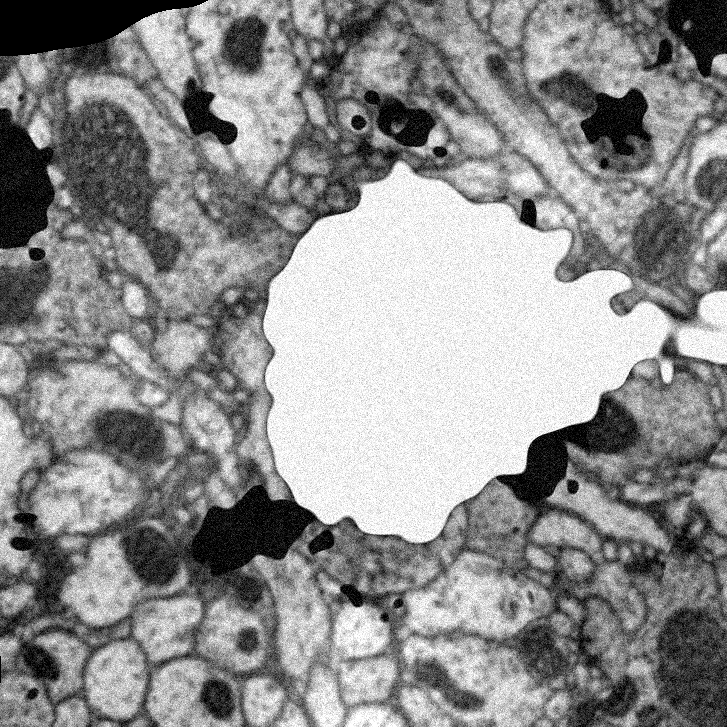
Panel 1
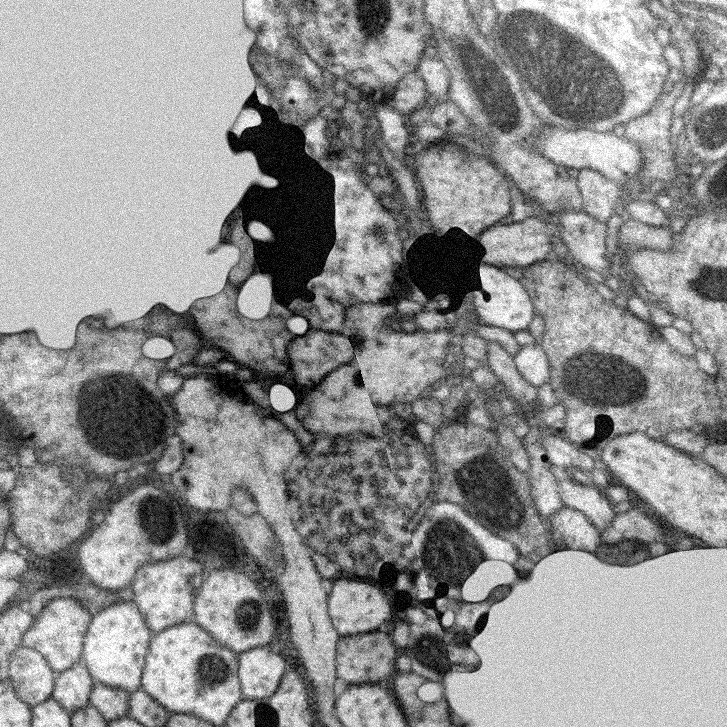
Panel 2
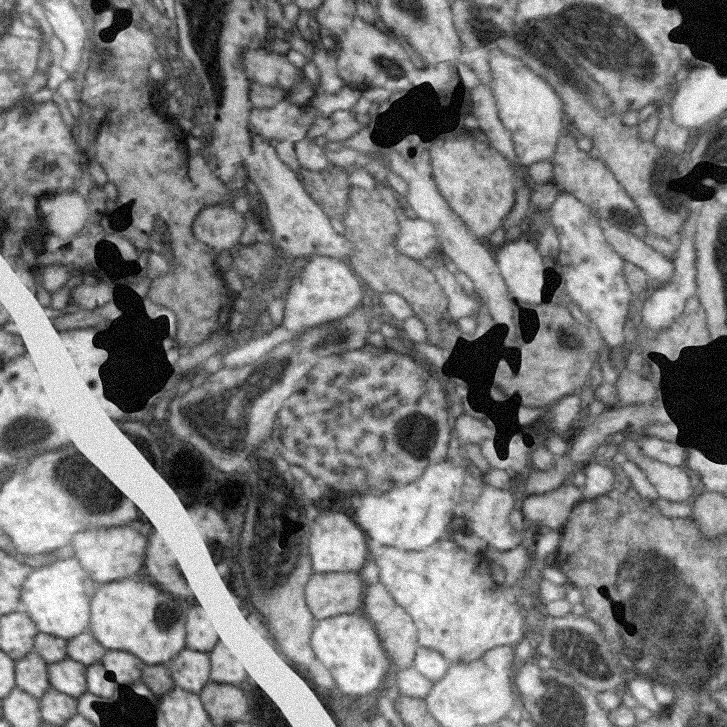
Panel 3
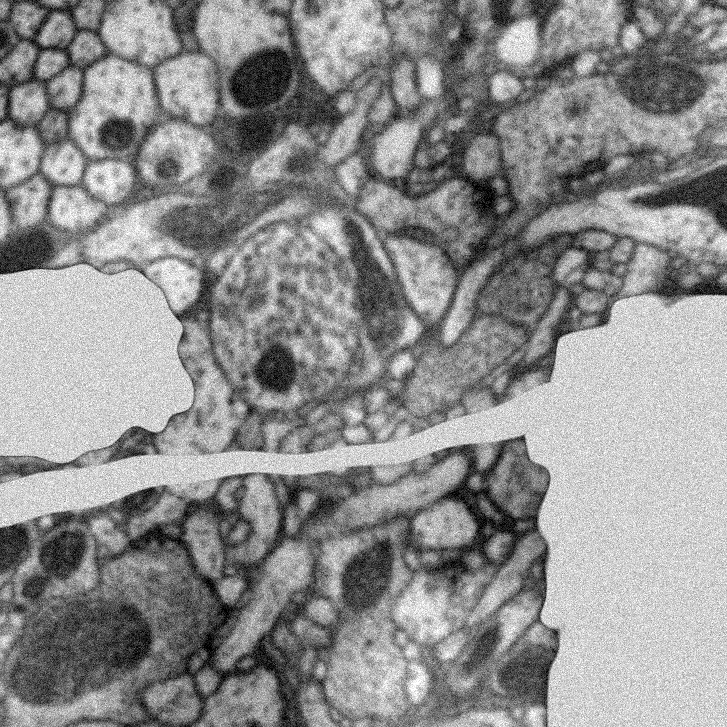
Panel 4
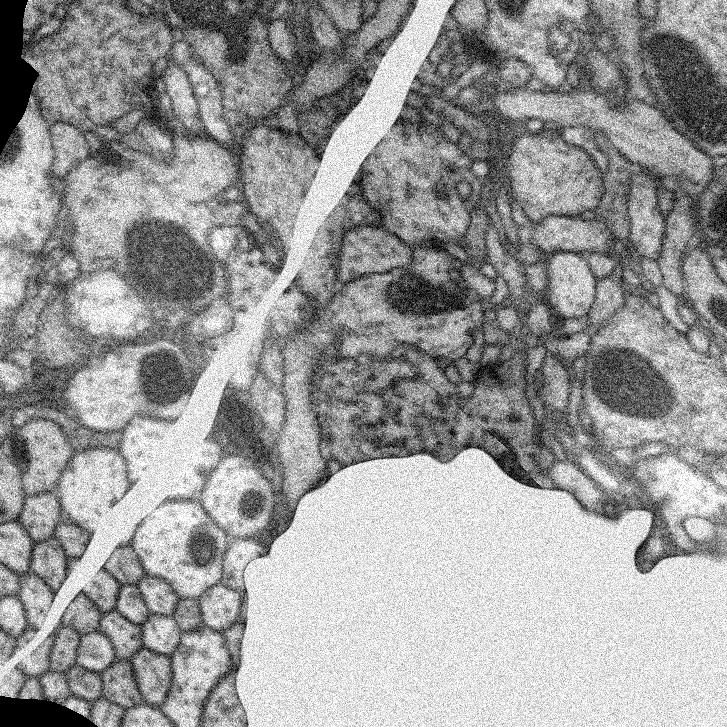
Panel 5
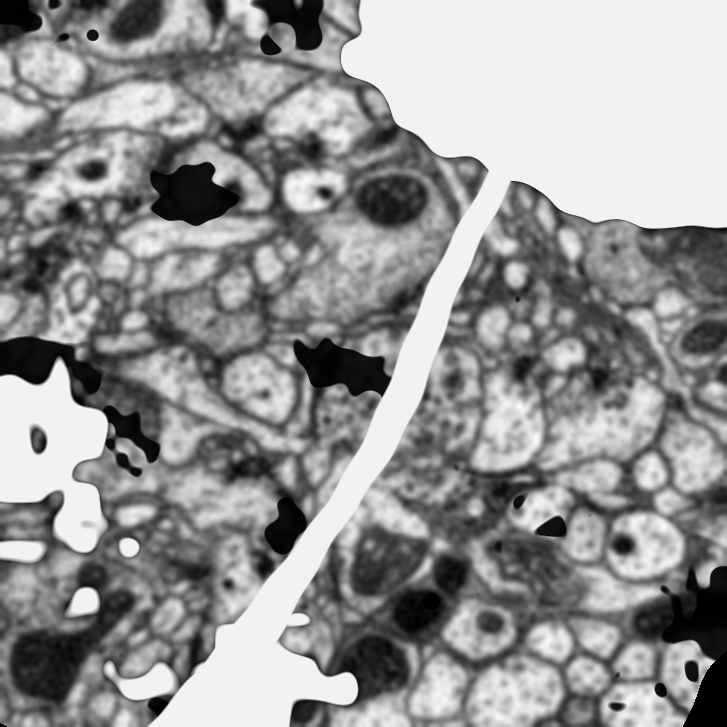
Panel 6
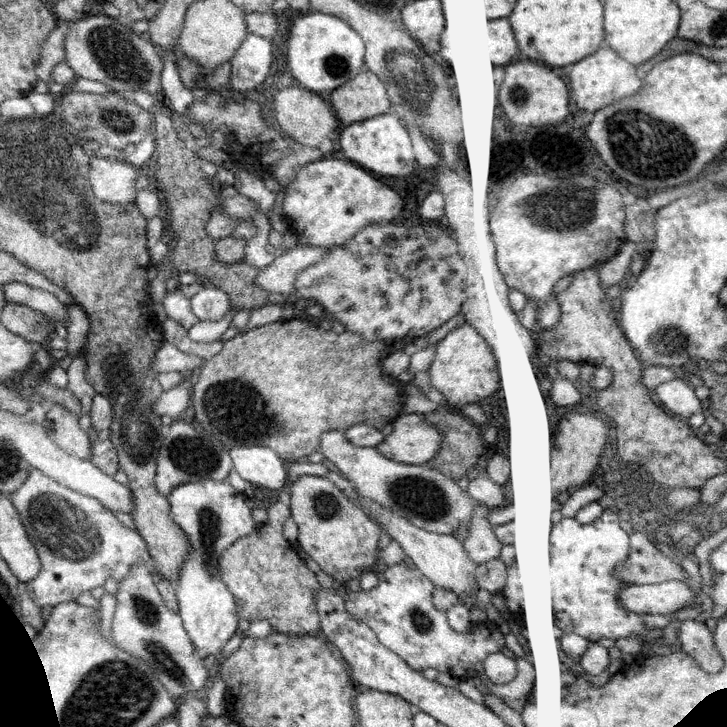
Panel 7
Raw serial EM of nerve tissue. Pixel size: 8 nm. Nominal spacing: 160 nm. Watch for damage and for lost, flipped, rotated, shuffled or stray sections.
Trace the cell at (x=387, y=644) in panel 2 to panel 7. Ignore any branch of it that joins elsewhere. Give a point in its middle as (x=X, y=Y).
(x=365, y=95)

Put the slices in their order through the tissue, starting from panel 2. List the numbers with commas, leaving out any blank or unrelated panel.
2, 5, 1, 4, 3, 6, 7

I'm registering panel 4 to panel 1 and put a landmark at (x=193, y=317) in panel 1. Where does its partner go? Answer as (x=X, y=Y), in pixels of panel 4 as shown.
(x=496, y=143)

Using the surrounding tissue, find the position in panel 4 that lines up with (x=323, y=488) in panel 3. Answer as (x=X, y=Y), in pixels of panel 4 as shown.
(x=224, y=272)

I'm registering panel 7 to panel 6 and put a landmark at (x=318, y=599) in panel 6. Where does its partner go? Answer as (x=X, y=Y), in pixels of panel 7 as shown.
(x=640, y=241)

